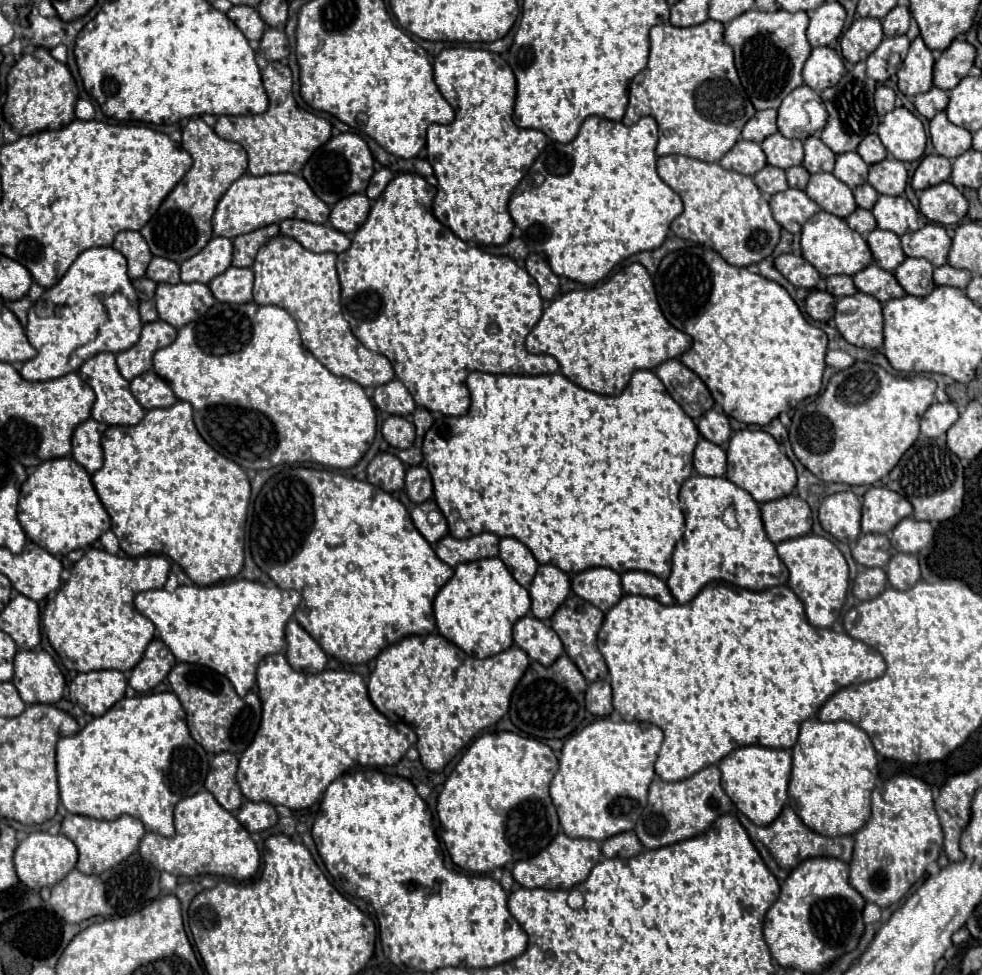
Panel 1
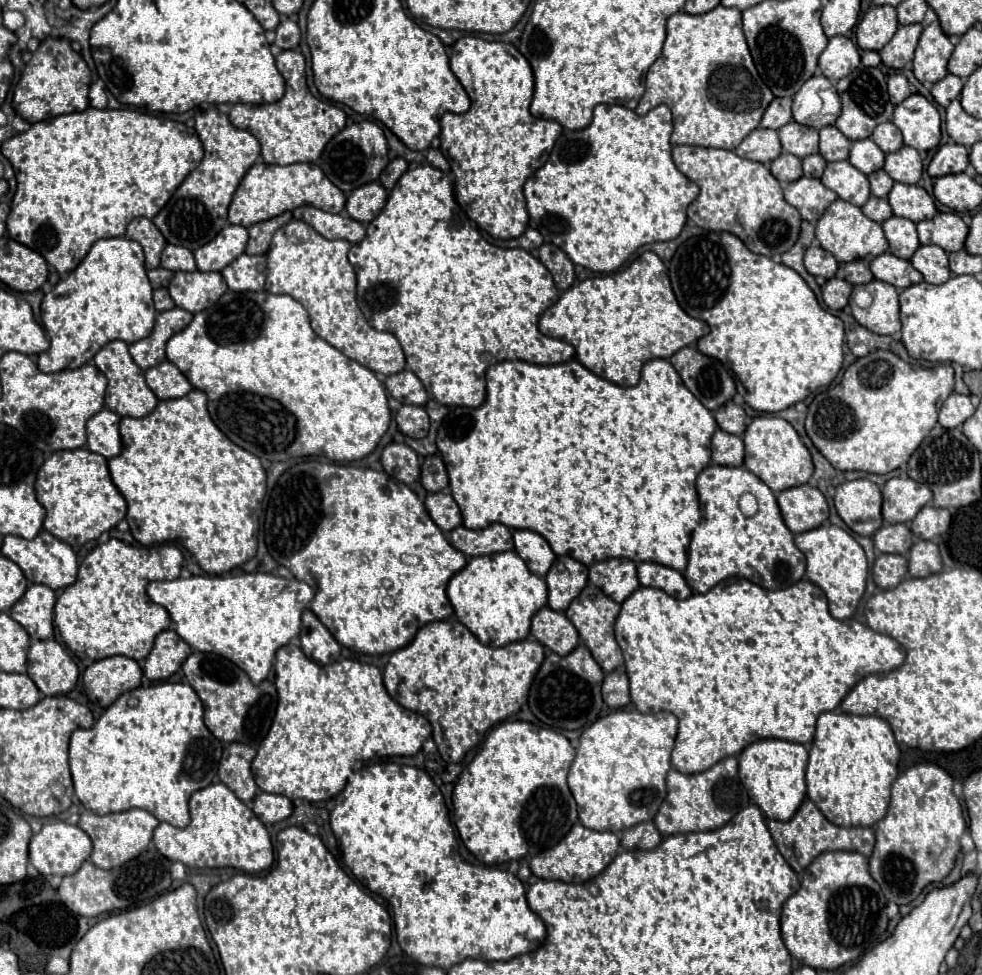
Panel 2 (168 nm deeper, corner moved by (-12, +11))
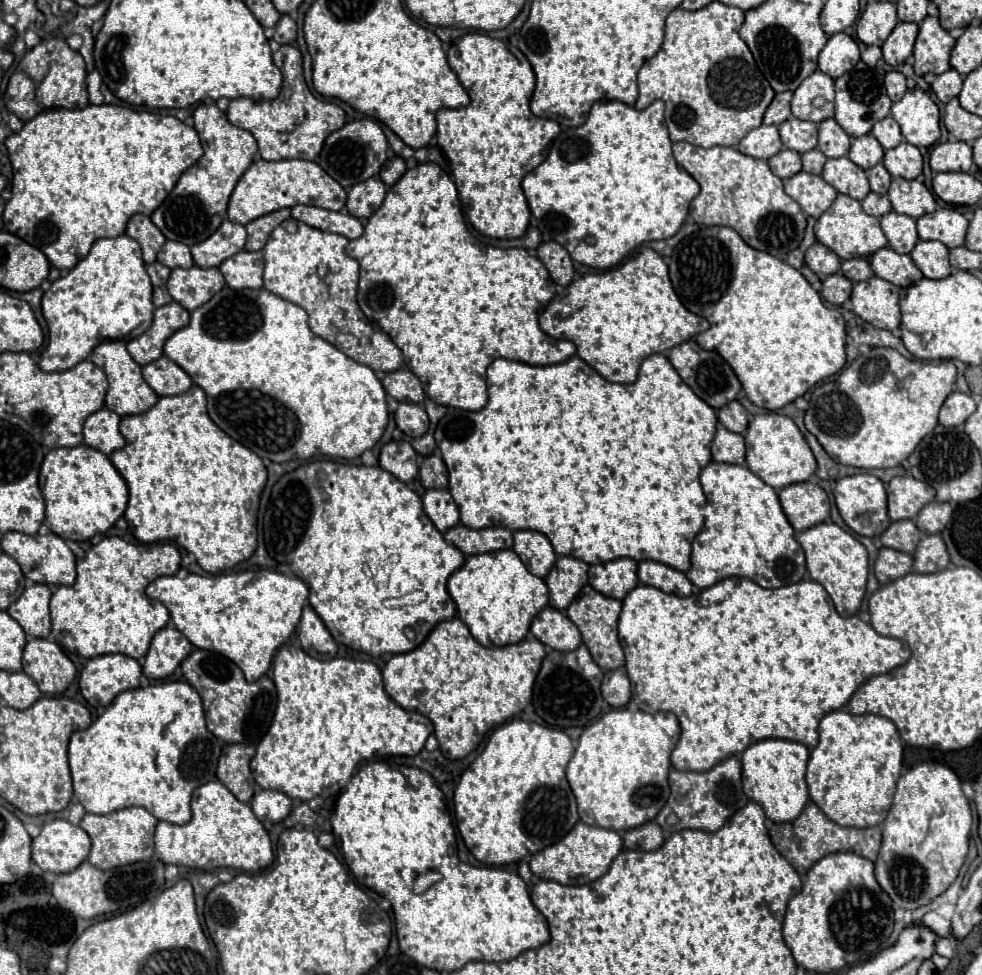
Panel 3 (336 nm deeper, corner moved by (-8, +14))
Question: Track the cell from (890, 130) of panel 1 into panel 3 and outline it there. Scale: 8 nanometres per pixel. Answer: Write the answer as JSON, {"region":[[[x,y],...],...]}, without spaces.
{"region":[[[921,88],[907,90],[905,96],[891,106],[891,116],[901,126],[903,138],[917,148],[929,148],[941,136],[939,108]]]}

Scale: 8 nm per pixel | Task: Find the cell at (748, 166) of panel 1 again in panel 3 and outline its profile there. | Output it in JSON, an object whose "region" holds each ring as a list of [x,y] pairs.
{"region":[[[761,124],[759,128],[753,128],[737,144],[737,150],[739,152],[743,152],[747,156],[753,156],[753,158],[759,158],[759,160],[769,160],[781,148],[783,148],[783,144],[781,144],[777,126],[765,126],[765,124]]]}

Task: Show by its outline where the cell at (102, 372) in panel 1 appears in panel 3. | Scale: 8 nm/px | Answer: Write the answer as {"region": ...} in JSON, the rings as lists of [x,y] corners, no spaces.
{"region":[[[105,340],[105,342],[101,342],[91,354],[91,362],[95,362],[95,366],[99,366],[107,374],[109,388],[107,388],[107,396],[105,396],[105,406],[109,410],[117,412],[119,416],[143,414],[159,400],[159,396],[143,380],[141,366],[129,356],[123,340]]]}

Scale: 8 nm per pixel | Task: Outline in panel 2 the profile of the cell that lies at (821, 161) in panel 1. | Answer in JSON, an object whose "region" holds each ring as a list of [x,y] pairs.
{"region":[[[827,125],[819,131],[821,135],[821,143],[819,143],[819,153],[827,159],[827,161],[841,161],[849,157],[851,151],[851,141],[835,127],[835,125]]]}

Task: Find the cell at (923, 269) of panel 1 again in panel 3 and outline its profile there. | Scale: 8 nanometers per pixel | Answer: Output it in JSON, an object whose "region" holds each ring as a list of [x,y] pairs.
{"region":[[[919,240],[911,252],[911,260],[915,262],[915,266],[919,266],[919,270],[923,272],[925,278],[939,280],[939,278],[947,278],[951,274],[949,250],[945,244],[937,242],[937,240],[929,240],[929,242]]]}

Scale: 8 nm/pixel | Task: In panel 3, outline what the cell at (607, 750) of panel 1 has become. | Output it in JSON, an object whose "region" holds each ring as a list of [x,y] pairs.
{"region":[[[623,708],[611,710],[587,726],[567,766],[567,780],[577,798],[579,818],[589,826],[615,832],[627,832],[655,820],[669,798],[669,756],[679,742],[679,734],[679,720],[673,712],[647,714]]]}

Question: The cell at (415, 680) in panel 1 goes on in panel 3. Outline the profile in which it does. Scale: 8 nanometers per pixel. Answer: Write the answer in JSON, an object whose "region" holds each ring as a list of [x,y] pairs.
{"region":[[[451,618],[439,622],[429,636],[411,652],[395,654],[383,668],[383,684],[387,694],[405,710],[415,710],[427,716],[435,726],[435,736],[439,740],[441,752],[451,758],[463,758],[471,750],[479,746],[489,730],[503,724],[507,718],[521,712],[533,694],[533,682],[541,668],[541,660],[545,656],[545,646],[537,638],[525,638],[517,644],[507,644],[501,648],[485,648],[481,646],[469,632],[463,620]]]}

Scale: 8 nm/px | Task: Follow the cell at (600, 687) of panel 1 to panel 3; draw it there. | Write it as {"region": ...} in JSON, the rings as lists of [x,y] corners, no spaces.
{"region":[[[625,668],[605,672],[605,678],[601,682],[601,692],[603,692],[603,698],[613,708],[625,706],[631,698],[631,684],[629,684],[629,676],[627,676]]]}

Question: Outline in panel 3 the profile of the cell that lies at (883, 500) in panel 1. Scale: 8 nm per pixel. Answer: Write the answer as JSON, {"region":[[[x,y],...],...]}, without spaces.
{"region":[[[895,476],[887,486],[887,510],[891,520],[915,518],[917,512],[935,498],[933,486],[913,476]]]}

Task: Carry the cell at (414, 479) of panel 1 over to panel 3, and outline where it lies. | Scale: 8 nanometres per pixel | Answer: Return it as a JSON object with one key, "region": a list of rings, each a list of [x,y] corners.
{"region":[[[437,454],[423,458],[419,476],[425,488],[447,488],[447,468]]]}

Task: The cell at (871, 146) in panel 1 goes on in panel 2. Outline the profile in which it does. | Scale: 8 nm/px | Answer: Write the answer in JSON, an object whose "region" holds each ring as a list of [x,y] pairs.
{"region":[[[891,121],[877,125],[871,133],[871,139],[879,145],[883,153],[893,153],[903,147],[903,135]]]}

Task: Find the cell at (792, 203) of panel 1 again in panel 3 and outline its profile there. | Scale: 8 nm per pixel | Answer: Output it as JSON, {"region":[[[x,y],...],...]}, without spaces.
{"region":[[[799,172],[785,182],[785,192],[801,206],[807,216],[819,218],[835,200],[837,190],[817,174]]]}

